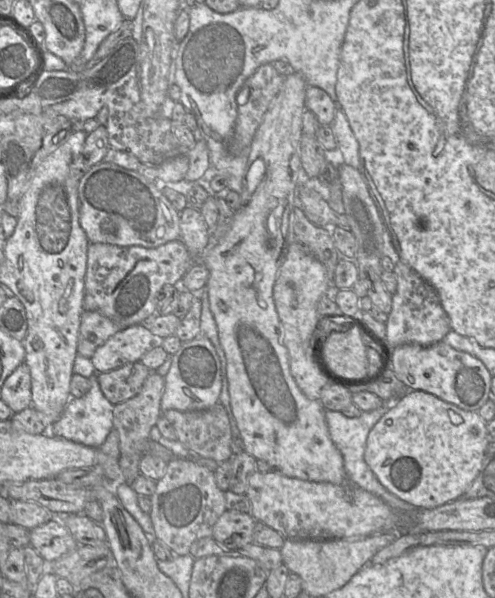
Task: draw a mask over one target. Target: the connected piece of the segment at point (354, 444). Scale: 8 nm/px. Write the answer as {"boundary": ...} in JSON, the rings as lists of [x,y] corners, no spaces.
{"boundary":[[[386,403],[385,405],[371,411],[362,411],[358,417],[346,417],[340,411],[326,410],[325,420],[328,426],[330,438],[343,456],[344,469],[348,481],[376,495],[391,509],[397,512],[404,521],[408,521],[417,508],[389,492],[378,481],[364,460],[368,434],[378,420],[385,414],[390,404],[391,403]]]}

